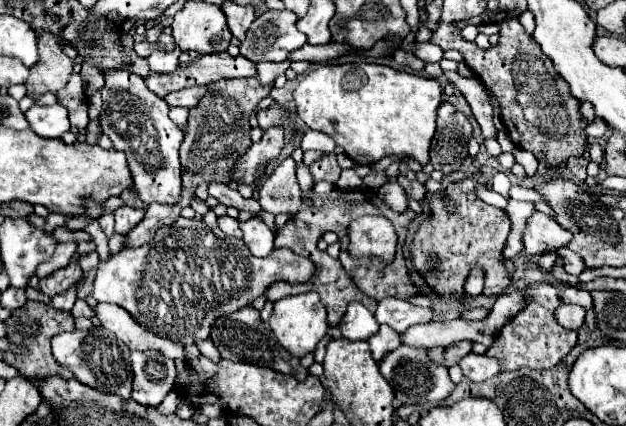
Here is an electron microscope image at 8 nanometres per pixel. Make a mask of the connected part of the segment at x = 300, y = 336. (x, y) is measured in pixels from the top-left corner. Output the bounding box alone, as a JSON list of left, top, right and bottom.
[268,293,328,357]

